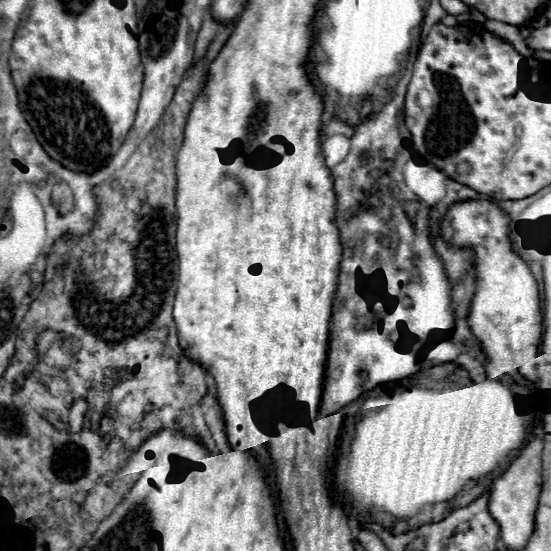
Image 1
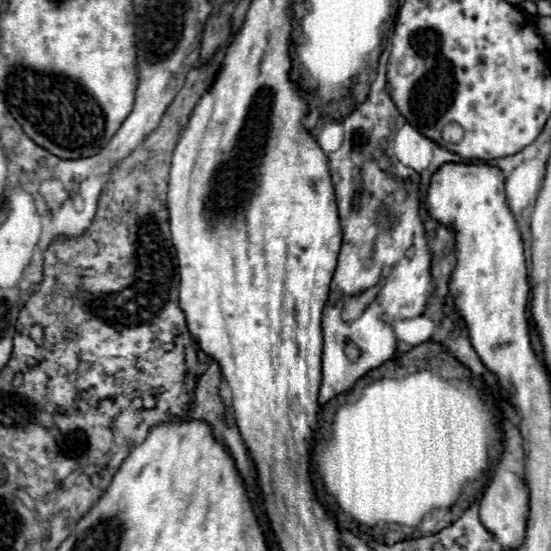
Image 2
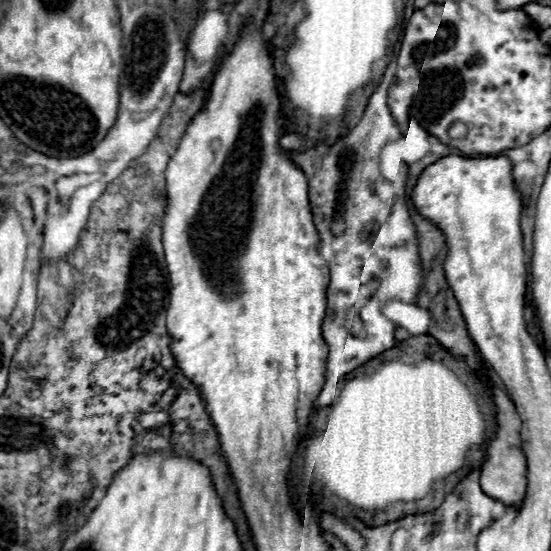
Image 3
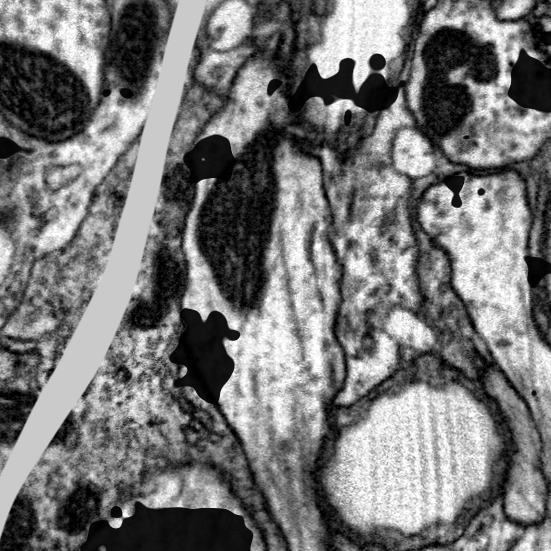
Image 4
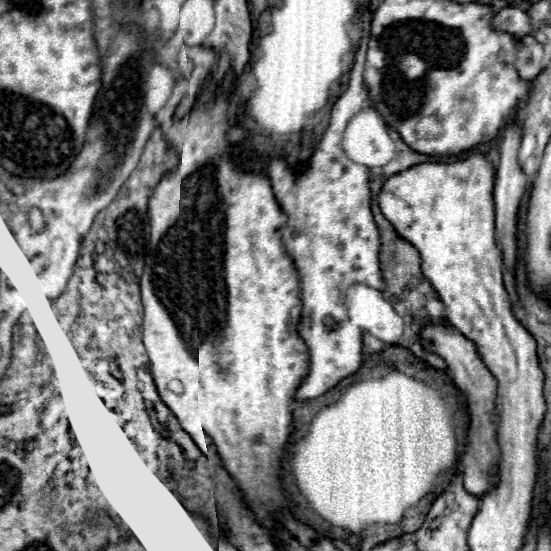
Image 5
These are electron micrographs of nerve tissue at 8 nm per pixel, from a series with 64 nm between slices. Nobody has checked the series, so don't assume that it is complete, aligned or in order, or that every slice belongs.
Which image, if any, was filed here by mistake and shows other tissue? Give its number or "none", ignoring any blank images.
none

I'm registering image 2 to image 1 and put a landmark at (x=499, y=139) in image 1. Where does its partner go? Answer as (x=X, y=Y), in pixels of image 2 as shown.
(x=483, y=94)

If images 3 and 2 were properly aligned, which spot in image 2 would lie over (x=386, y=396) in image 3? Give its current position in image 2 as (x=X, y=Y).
(x=382, y=416)

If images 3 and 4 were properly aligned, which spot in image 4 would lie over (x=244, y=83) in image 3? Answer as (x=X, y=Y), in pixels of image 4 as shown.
(x=267, y=73)

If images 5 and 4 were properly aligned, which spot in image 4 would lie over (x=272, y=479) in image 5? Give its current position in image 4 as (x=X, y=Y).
(x=298, y=488)

